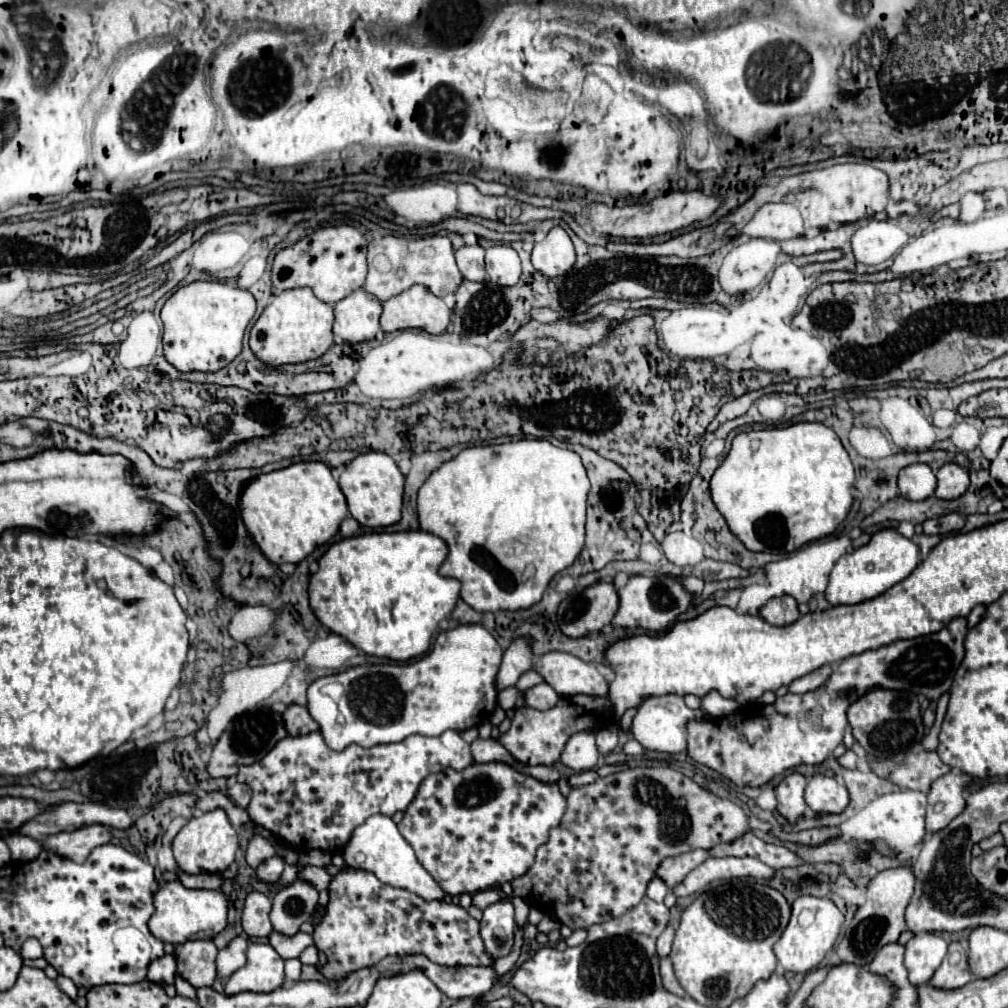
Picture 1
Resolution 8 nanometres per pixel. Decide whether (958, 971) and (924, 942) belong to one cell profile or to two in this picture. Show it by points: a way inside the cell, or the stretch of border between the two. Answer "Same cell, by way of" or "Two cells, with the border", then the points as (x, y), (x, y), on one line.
Two cells, with the border (928, 984), (930, 978), (933, 976), (933, 973), (935, 973), (935, 971), (941, 966), (941, 963), (943, 962), (945, 955), (947, 954), (950, 941)

